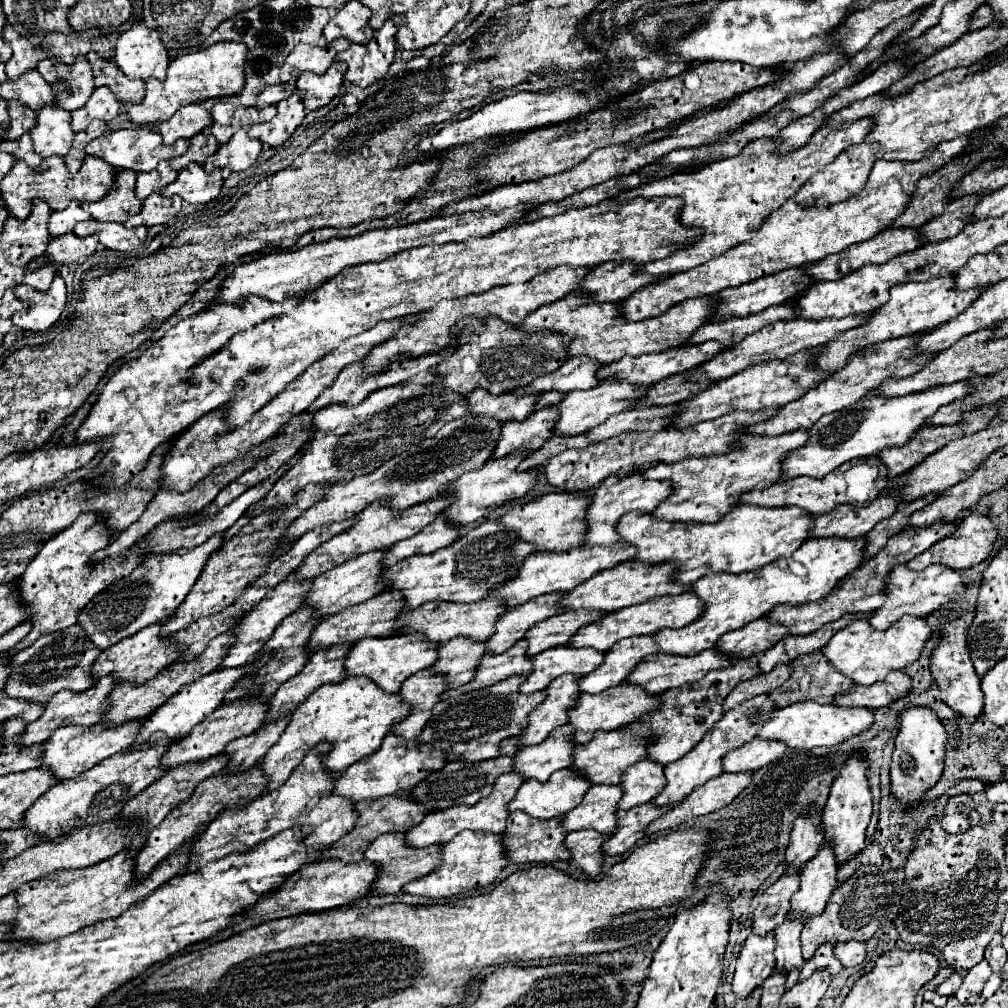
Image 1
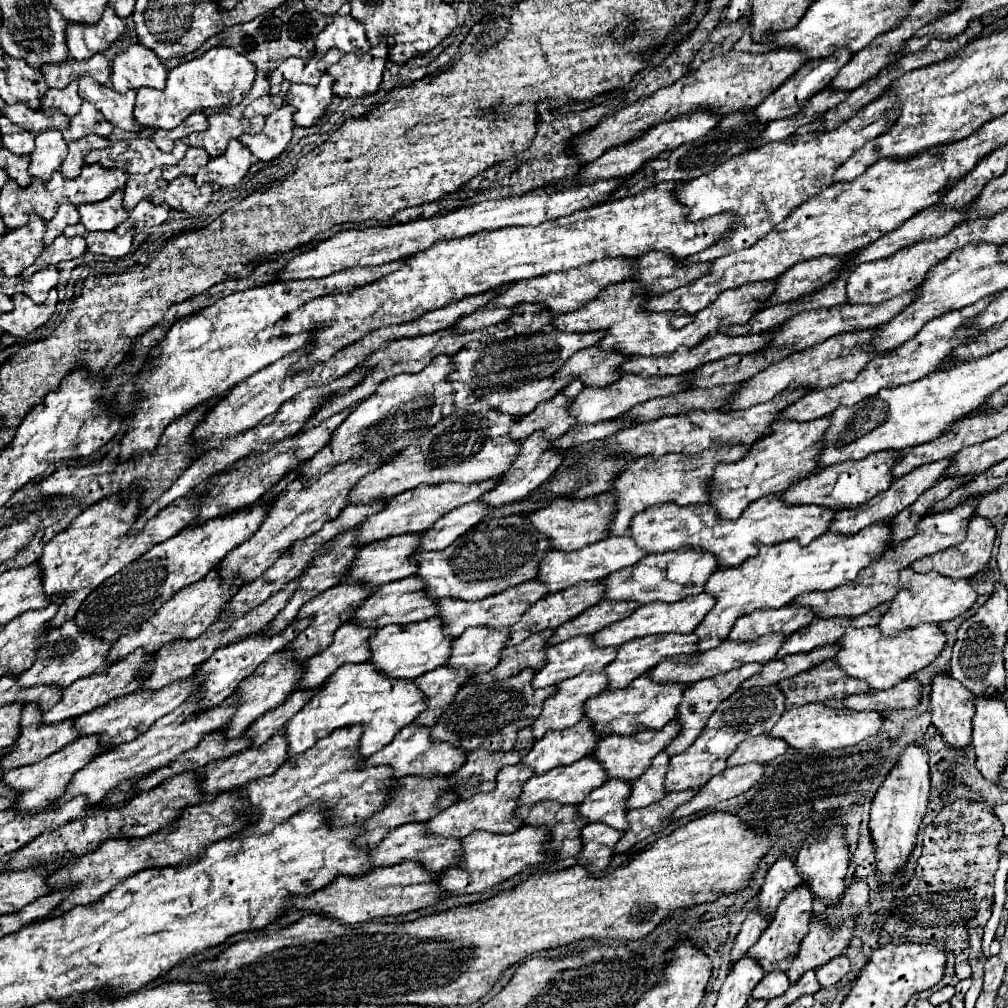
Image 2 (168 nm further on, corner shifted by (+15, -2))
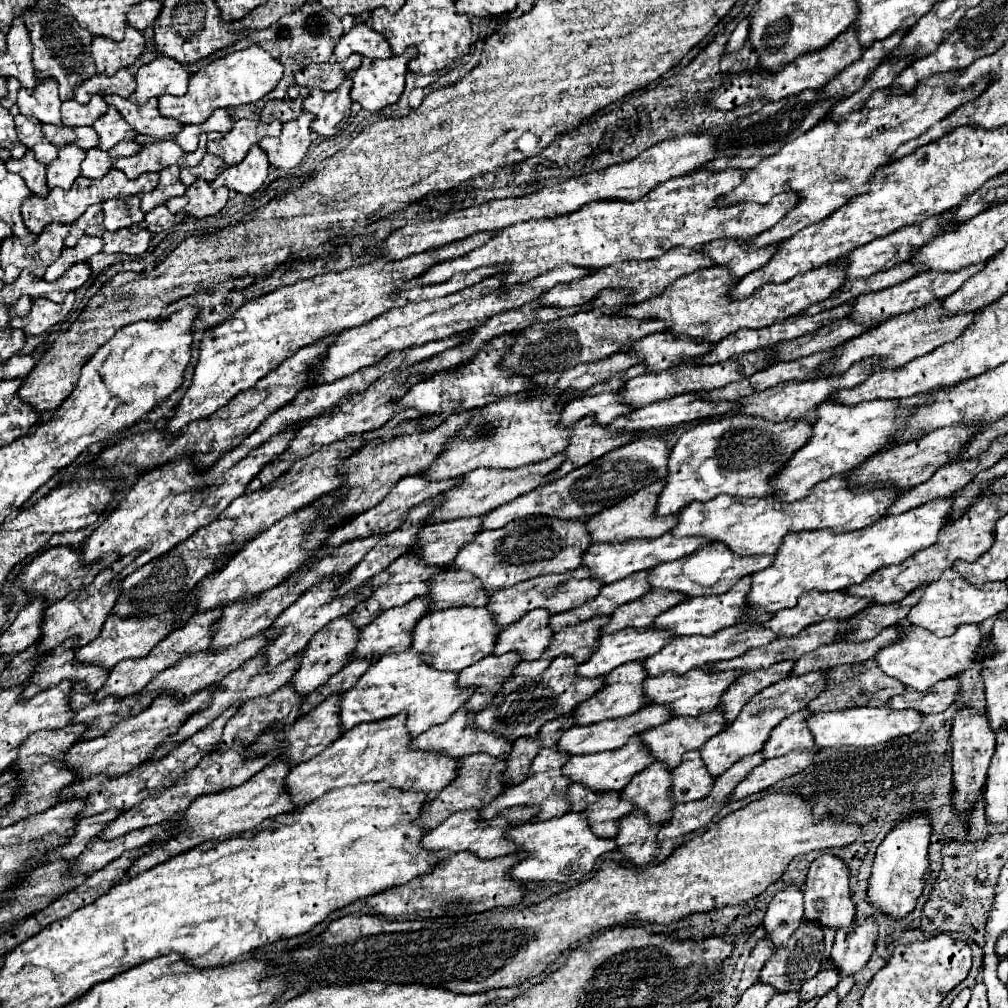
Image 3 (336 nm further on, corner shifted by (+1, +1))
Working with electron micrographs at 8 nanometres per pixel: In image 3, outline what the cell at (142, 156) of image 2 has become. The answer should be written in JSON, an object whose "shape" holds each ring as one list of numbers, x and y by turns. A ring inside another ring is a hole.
{"shape":[[201,135,201,141,199,141,199,147,197,151,193,153,185,153,175,141,159,141,159,143,153,143,149,147,143,147,137,155,133,157,123,157,123,159,117,159,115,161,115,169,123,171,129,179,133,177,139,177,141,173,159,173,161,169,165,167,171,167,171,165,177,165,177,167,193,167,197,165,203,155,207,153,207,135]]}

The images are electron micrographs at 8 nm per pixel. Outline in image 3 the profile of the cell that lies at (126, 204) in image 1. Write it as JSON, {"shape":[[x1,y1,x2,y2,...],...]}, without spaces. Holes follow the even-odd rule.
{"shape":[[123,197,123,199,111,199,103,203,105,221,103,227,107,231,117,231,121,227,131,227,135,223,141,223,145,213,139,207,139,197]]}

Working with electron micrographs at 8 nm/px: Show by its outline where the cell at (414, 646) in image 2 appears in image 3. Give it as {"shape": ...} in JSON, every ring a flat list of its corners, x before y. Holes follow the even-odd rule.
{"shape":[[451,607,425,615,413,631,413,647,435,667,459,673,461,669,481,661,493,653,495,641,503,631,495,625,493,613,487,607]]}

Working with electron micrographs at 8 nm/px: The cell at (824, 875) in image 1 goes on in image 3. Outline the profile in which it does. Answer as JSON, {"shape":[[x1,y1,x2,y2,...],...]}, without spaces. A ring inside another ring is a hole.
{"shape":[[803,921,799,925,799,929,791,935,789,943,785,947,779,947,773,953,773,957,767,961,767,965,763,967,763,973,759,975,759,981,765,985,771,985,779,993,799,991,803,981,807,981,807,979,815,977,815,973,819,973,821,961,823,961,823,929,819,929,819,925,815,925,815,923]]}

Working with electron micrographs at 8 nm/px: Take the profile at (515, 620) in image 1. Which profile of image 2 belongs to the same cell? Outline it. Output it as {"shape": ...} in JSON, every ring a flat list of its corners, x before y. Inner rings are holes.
{"shape":[[595,580,595,582,581,582,581,584,575,584,573,588,565,588,565,590,559,590,559,592,555,592,555,594,547,596,547,598,537,600,537,602,521,616,521,620,509,628,507,646,517,646,517,644,521,644,525,638,529,638,529,636,535,634,535,632,555,630,555,628,561,626,563,622,567,622,567,620,579,616,585,608,597,604,597,602,601,600,601,596,603,596,603,586,601,586,601,582]]}

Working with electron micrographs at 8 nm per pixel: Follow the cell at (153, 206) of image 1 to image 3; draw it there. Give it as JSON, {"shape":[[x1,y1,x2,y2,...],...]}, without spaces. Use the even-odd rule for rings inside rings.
{"shape":[[159,205,159,207,155,207,153,211,149,211,149,213,145,215,143,223,133,225,131,231,147,229,147,231,151,231,151,233,161,233,161,231,167,231,167,229,171,229,173,225,181,223,183,217,185,217,185,213,177,213,177,215,173,215,173,213,169,213,169,209,167,209,165,205]]}

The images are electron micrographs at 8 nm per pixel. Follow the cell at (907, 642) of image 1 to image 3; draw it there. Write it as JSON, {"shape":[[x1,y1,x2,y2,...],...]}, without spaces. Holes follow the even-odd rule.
{"shape":[[961,625,951,637,935,637,927,629,909,626,905,629,905,635,897,643,877,653,875,661,879,663,883,673,887,673,893,679,899,679,905,687,915,691,927,691,935,683,971,669,977,649,981,645,981,639,983,635,977,625]]}

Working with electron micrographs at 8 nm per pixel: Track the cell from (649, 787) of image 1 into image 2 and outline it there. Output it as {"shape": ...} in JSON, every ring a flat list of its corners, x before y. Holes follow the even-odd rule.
{"shape":[[659,752,653,758,653,764,637,780,631,782,631,794,625,800,629,810,631,808,643,808,643,806,653,804,665,796,663,780,665,780,667,764,669,764,669,756,665,752]]}

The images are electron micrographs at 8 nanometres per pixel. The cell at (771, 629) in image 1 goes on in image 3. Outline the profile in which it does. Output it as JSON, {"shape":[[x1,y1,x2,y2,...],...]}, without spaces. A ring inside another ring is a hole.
{"shape":[[823,591,823,593,803,593,799,603,791,609,781,609,771,621,765,623,767,629,791,637,803,631,803,627,821,623,825,619,851,619,855,613,873,605,867,597,853,597,845,591]]}

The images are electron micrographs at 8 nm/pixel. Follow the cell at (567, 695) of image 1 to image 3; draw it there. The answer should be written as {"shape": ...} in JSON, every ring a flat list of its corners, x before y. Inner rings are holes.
{"shape":[[631,661,627,665,621,665,619,669,613,669,605,679,605,687,597,691,591,699,583,701,575,711,575,721,579,725,591,725,603,719,619,719,627,717,641,707,647,707,647,697,643,697,643,681,647,679,647,673,643,669,643,661]]}

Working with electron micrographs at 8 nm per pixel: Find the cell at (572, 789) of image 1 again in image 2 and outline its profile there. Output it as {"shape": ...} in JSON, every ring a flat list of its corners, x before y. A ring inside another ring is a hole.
{"shape":[[581,758,573,762,571,766,557,766,541,776,533,776,525,782,519,798,517,798,517,808,521,806,533,806,539,802,561,802,561,804,579,804,593,788,601,786,607,782,607,776,603,768,593,760,593,758]]}

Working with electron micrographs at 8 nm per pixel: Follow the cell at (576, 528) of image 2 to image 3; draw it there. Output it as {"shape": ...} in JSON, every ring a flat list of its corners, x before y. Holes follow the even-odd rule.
{"shape":[[657,481,641,491,637,491,635,495,619,501,617,505,605,509,599,513,599,517,591,517,587,519,587,529,593,537,593,543,619,543,619,541,629,541,629,539,651,539,651,537,661,537,665,533,669,533,673,527,675,527,675,521,677,521,677,515,671,515,671,517,659,517,655,513,655,505,657,505,657,499,659,499,659,493,663,491,663,483]]}

